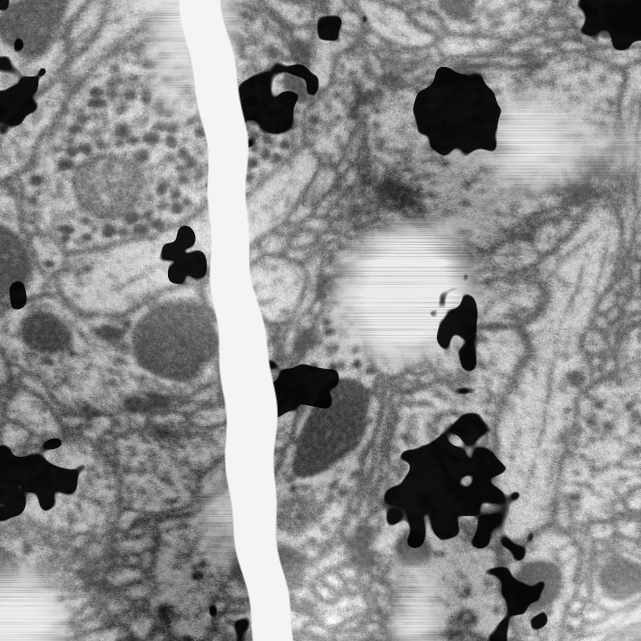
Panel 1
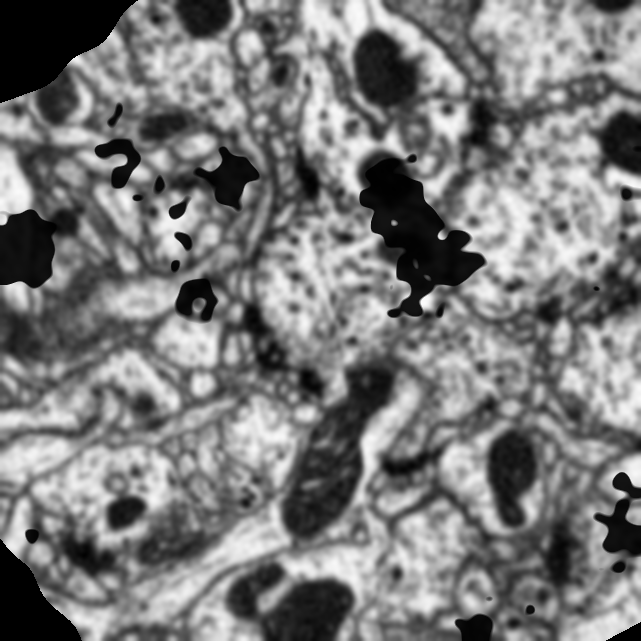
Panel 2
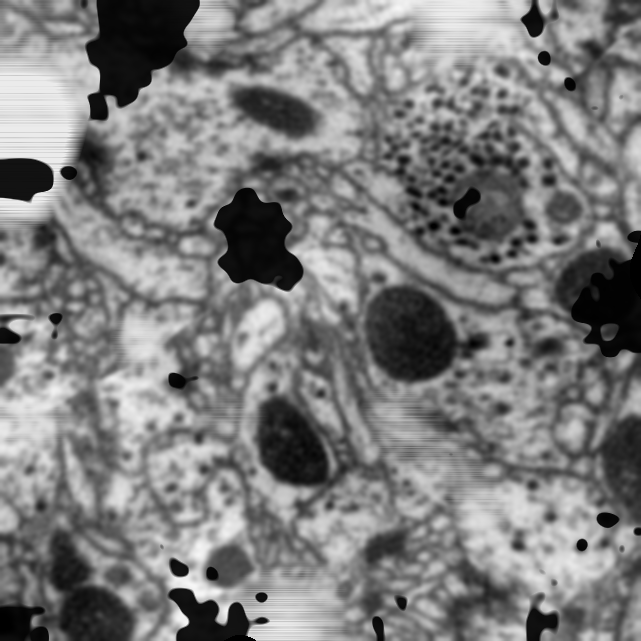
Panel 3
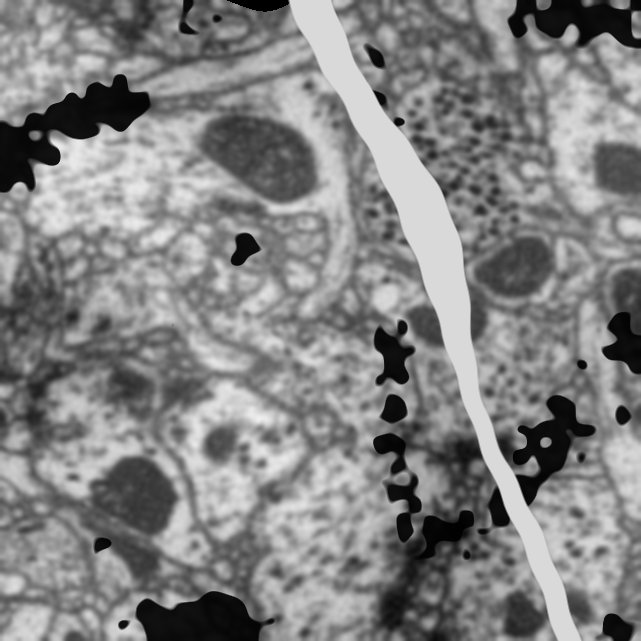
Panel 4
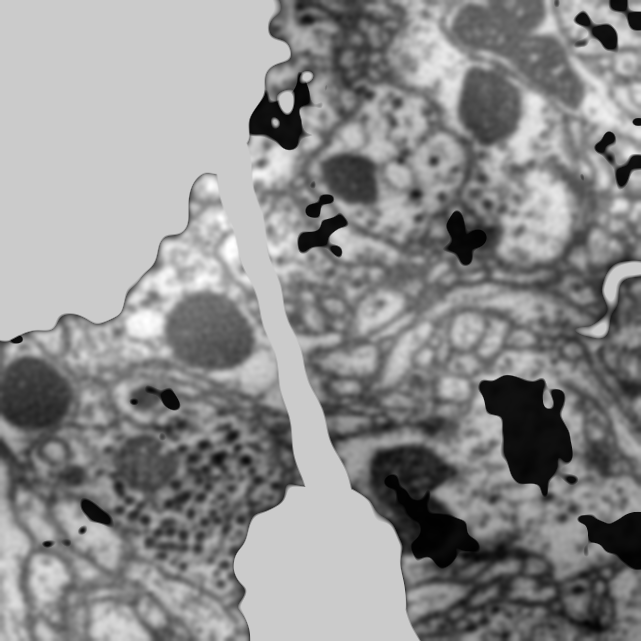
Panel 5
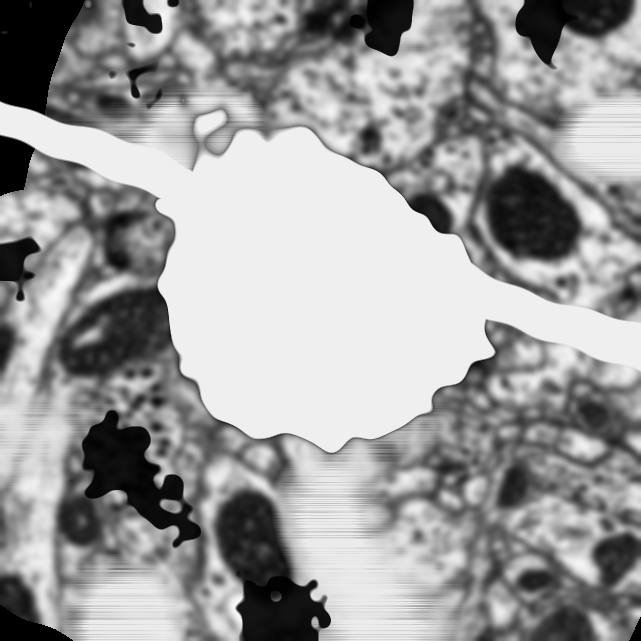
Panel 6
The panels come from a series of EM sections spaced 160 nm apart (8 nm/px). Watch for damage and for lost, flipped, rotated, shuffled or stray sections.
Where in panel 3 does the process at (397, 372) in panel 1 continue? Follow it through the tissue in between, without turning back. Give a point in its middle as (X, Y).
(259, 328)

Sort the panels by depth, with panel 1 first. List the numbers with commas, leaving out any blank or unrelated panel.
1, 3, 5, 4, 6, 2

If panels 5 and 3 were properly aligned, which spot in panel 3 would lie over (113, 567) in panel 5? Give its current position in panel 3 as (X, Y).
(557, 71)

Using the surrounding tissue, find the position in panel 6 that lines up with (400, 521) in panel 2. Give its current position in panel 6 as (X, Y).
(81, 245)

